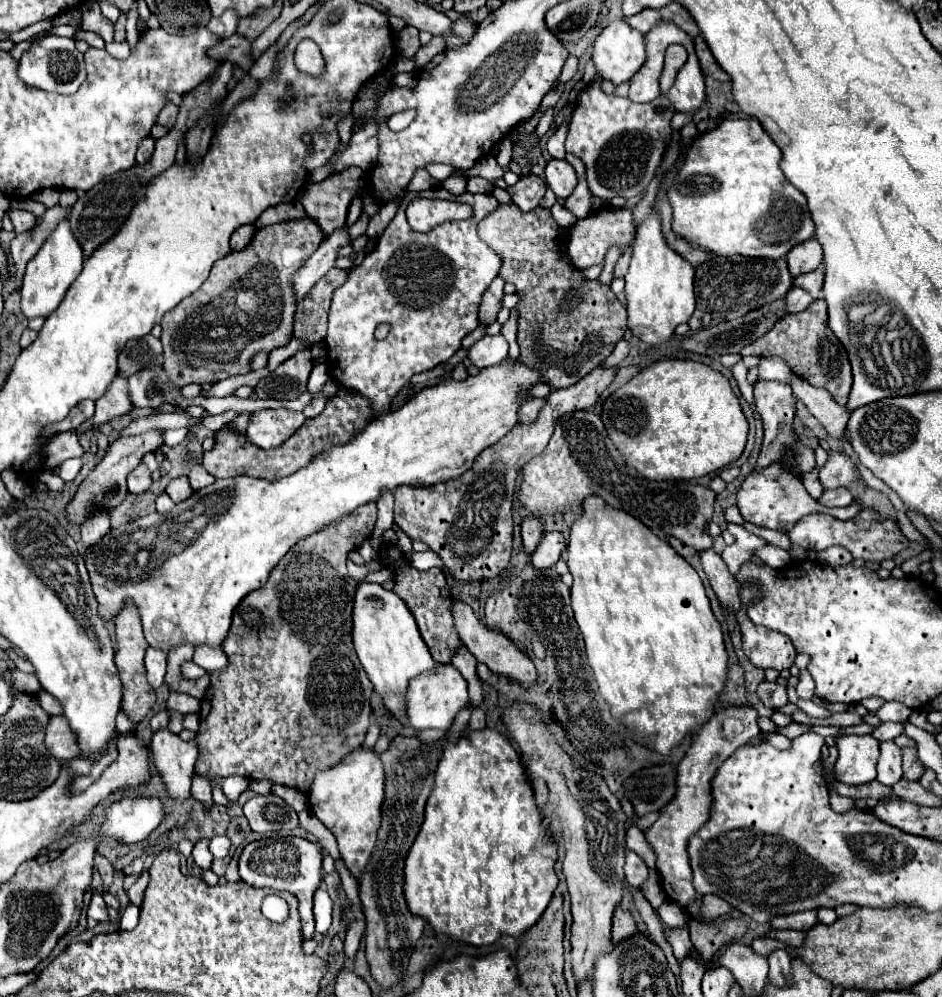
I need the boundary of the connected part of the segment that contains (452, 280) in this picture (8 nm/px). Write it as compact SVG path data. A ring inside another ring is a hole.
M443 187L419 191L419 193L413 191L405 193L405 197L399 203L395 219L383 231L377 247L363 259L361 265L355 265L349 271L347 281L333 293L333 303L329 309L329 329L325 337L325 343L329 347L327 353L329 373L343 387L353 389L361 397L365 397L369 401L369 409L375 419L389 413L391 399L399 393L399 387L403 387L403 383L407 383L417 373L425 373L437 367L439 363L449 361L455 355L455 351L461 349L461 339L479 325L477 313L479 313L481 297L491 285L491 281L499 275L503 259L497 251L493 251L487 243L481 241L477 233L477 225L497 207L499 203L491 193L475 193L475 195L463 193L457 197L445 191ZM415 197L463 201L475 207L475 215L465 221L445 221L439 227L431 229L429 233L417 233L407 225L405 219L405 207ZM379 323L391 325L391 333L383 341L373 339L375 327Z

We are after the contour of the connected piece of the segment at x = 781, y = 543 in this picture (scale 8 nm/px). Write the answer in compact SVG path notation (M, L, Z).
M745 523L743 527L745 527L747 531L753 531L757 537L763 537L763 539L765 539L767 543L771 543L771 545L777 545L777 547L781 547L781 549L785 549L785 551L789 551L789 549L791 549L791 541L789 541L788 536L783 532L761 529L761 527L751 525L751 523Z

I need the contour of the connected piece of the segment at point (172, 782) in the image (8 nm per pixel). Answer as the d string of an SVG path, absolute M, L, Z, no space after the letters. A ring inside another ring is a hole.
M167 727L157 729L151 739L151 751L155 755L157 769L167 785L167 793L173 799L187 799L191 795L191 775L199 757L197 739L183 741Z

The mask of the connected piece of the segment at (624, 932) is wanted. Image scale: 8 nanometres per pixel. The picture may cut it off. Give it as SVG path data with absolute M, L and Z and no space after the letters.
M617 907L615 913L613 913L613 931L611 931L613 943L623 941L627 935L633 935L635 931L637 931L637 925L635 925L633 917L627 911Z

